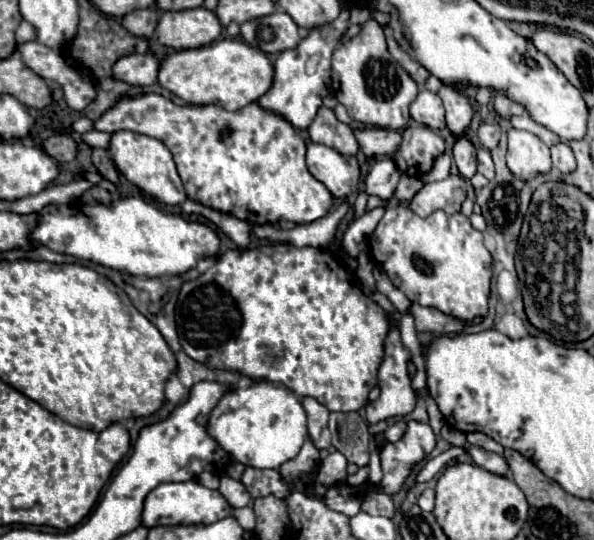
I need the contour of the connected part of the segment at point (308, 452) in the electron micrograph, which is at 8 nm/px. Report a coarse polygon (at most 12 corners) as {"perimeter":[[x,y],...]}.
{"perimeter":[[306,439],[300,453],[278,471],[296,483],[316,471],[320,451]]}

